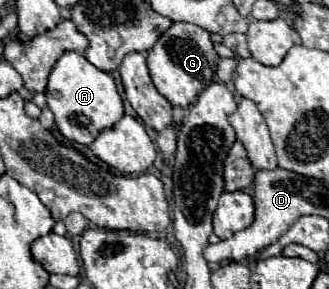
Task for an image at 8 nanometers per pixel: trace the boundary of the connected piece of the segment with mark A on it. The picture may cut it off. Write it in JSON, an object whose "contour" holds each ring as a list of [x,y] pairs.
{"contour":[[[67,51],[55,63],[47,83],[47,107],[53,111],[59,133],[75,143],[89,145],[103,131],[123,117],[123,101],[109,73],[93,67],[81,53]]]}

